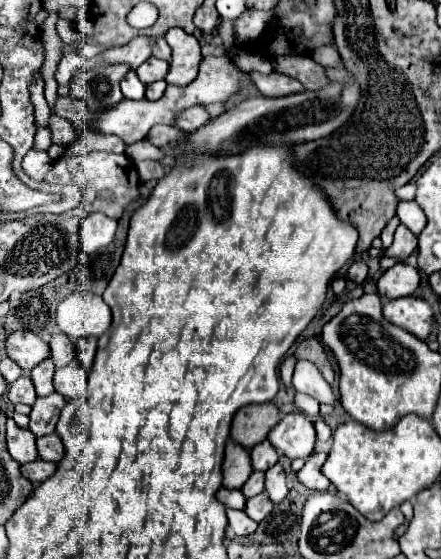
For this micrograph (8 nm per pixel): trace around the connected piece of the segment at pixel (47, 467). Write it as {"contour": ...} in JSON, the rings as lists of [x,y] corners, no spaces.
{"contour":[[[36,460],[36,462],[28,462],[20,466],[20,472],[24,478],[28,478],[34,484],[44,482],[46,478],[50,478],[56,472],[56,464],[54,462],[44,462],[44,460]]]}

